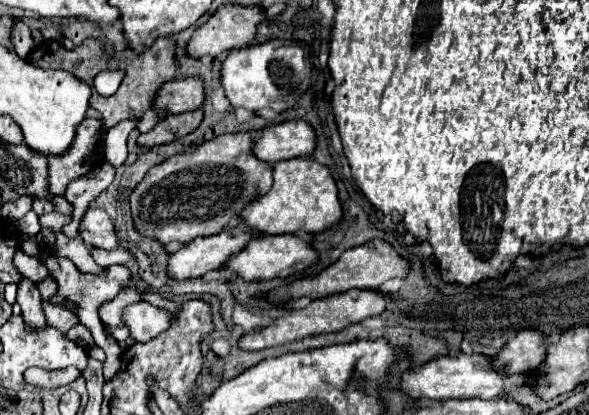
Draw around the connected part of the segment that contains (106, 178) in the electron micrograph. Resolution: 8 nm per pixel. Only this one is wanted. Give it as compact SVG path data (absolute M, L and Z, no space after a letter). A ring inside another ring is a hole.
M105 162L93 168L83 178L75 178L73 182L67 184L65 198L73 204L74 212L71 223L64 225L61 231L68 238L74 239L78 236L80 219L87 210L87 206L113 182L113 176L115 176L115 168Z

